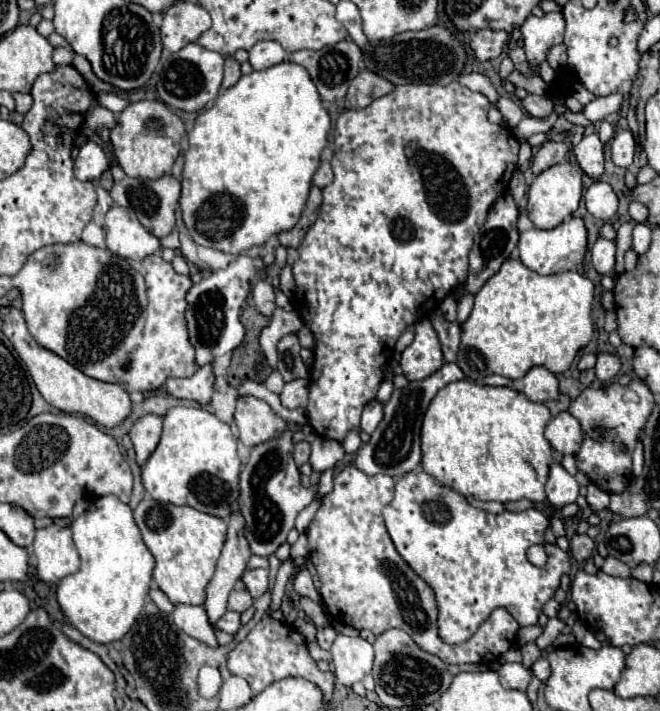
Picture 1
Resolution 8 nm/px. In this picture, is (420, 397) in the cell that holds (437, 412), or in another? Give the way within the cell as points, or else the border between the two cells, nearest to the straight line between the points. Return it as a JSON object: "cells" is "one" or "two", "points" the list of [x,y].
{"cells":"two","points":[[420,464],[422,458],[420,431],[426,409],[428,409],[432,399],[442,387],[445,387],[448,383],[461,381],[465,378]]}

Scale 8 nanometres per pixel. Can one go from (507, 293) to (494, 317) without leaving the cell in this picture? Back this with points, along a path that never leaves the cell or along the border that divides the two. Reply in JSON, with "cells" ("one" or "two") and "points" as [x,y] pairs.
{"cells":"one","points":[[493,312]]}

